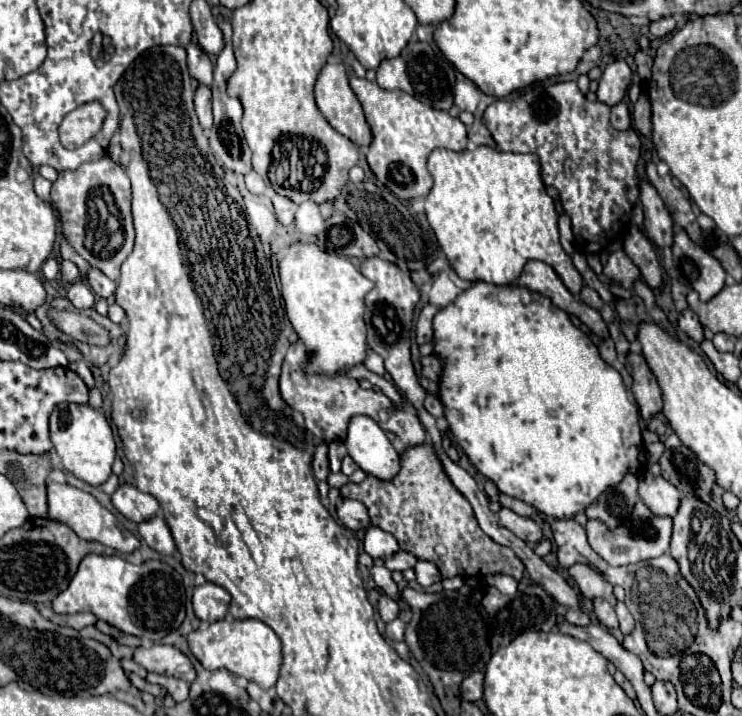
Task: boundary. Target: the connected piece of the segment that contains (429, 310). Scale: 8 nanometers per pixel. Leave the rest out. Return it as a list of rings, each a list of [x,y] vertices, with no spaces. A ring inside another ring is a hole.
[[[426,305],[422,309],[422,313],[416,321],[416,341],[418,341],[418,345],[424,345],[432,339],[432,319],[434,319],[438,309],[440,307],[434,307],[434,305]]]

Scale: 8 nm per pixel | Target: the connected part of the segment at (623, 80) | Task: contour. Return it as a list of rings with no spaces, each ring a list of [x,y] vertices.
[[[614,61],[614,63],[606,65],[606,69],[598,81],[598,91],[596,91],[598,101],[602,101],[610,107],[620,103],[630,87],[630,79],[632,79],[632,71],[626,65],[626,61]]]

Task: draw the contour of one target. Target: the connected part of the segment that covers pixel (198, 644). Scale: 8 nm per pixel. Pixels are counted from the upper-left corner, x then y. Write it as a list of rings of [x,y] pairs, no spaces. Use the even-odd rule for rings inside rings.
[[[234,619],[234,621],[216,621],[208,629],[196,629],[188,635],[188,647],[192,655],[202,663],[204,669],[228,669],[234,675],[242,675],[248,681],[258,683],[264,689],[276,685],[282,653],[278,635],[258,619]]]

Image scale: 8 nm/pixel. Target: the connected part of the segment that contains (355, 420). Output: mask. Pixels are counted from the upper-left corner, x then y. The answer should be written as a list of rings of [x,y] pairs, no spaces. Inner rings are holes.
[[[366,415],[352,417],[344,445],[364,473],[382,481],[392,481],[398,475],[400,455],[374,419]]]

